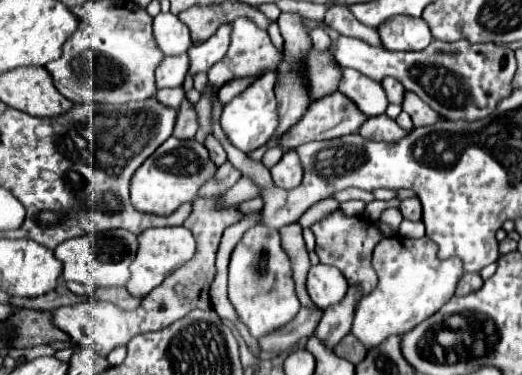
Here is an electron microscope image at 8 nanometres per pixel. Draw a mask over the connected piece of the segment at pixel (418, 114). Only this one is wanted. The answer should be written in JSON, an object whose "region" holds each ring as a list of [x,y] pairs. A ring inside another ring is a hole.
{"region":[[[407,91],[403,97],[403,111],[407,111],[411,115],[415,127],[433,125],[439,121],[439,115],[425,101],[421,101],[419,95],[415,95],[411,91]]]}

